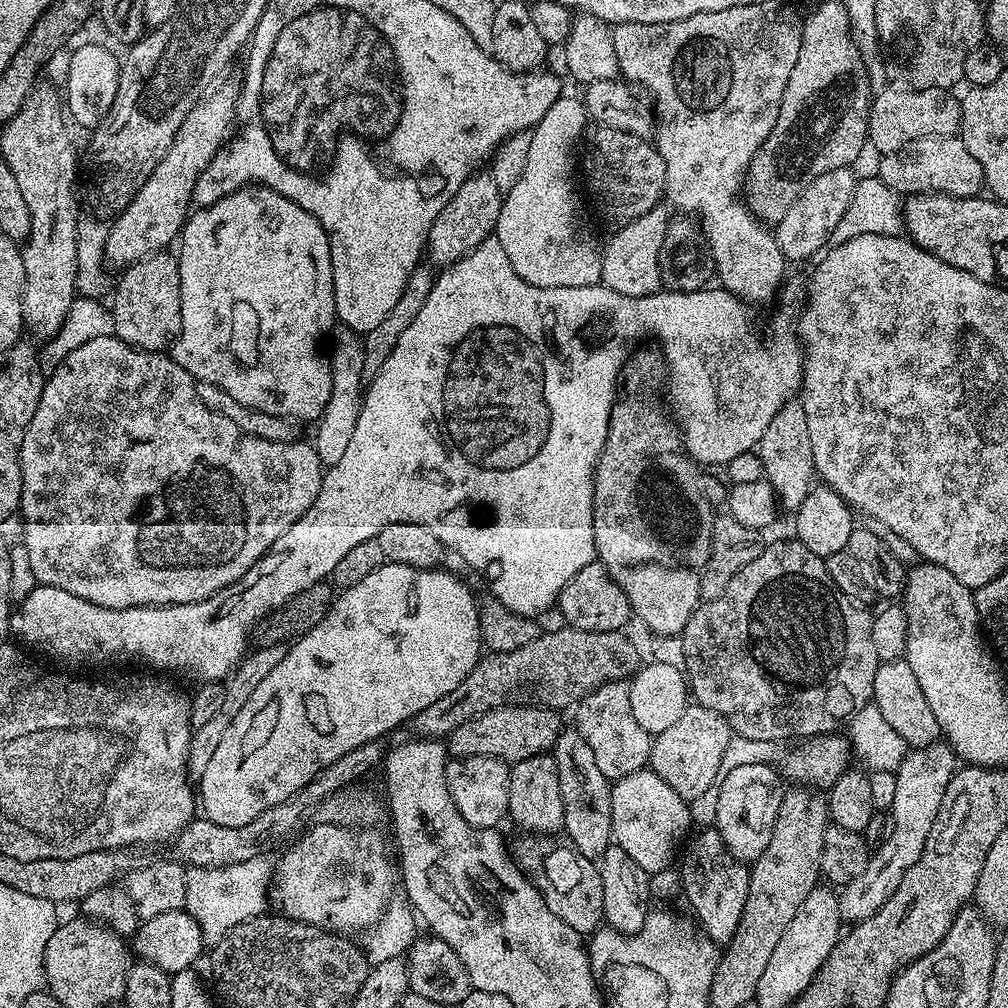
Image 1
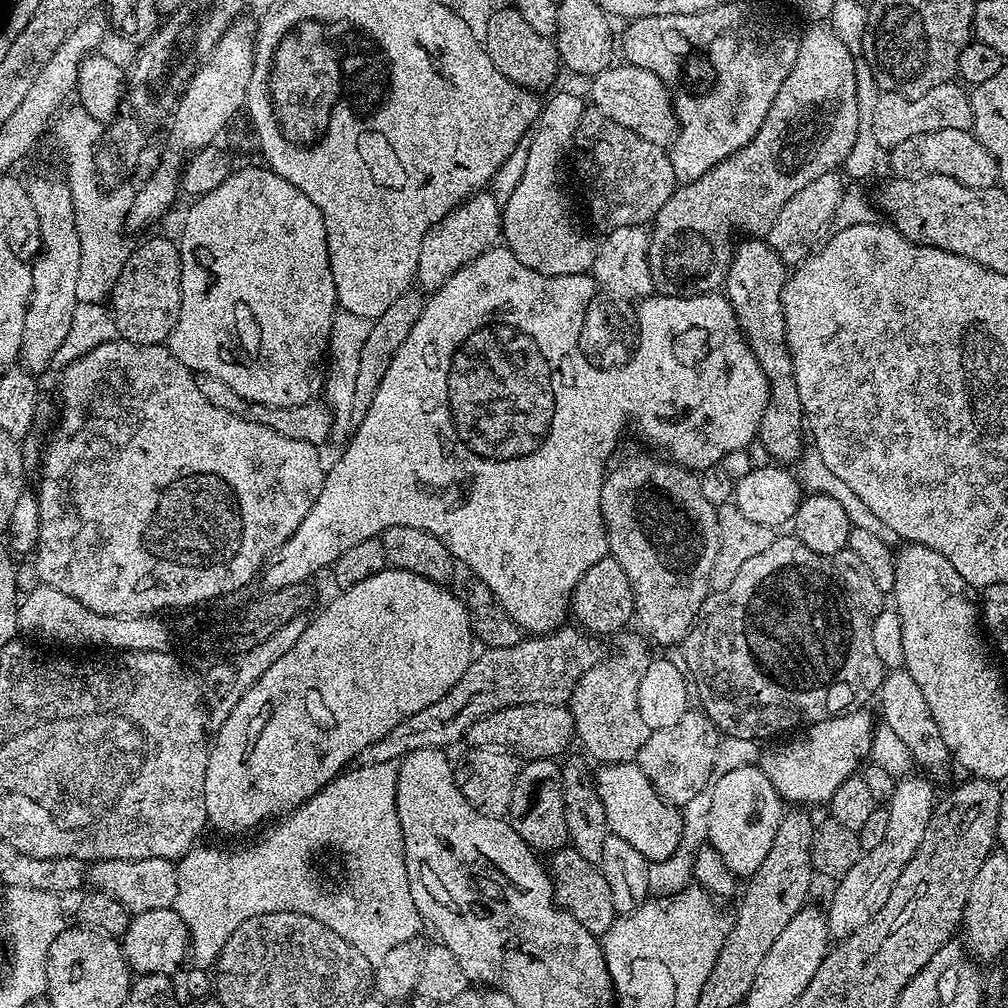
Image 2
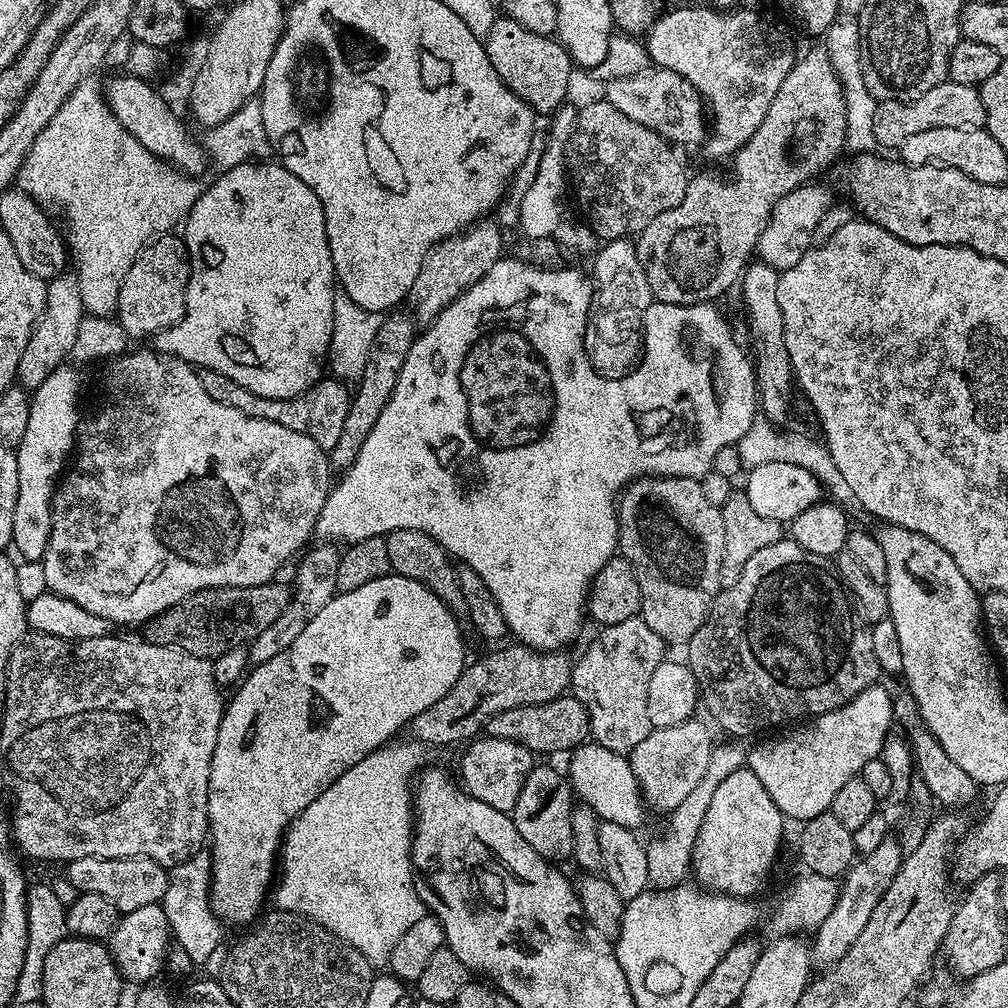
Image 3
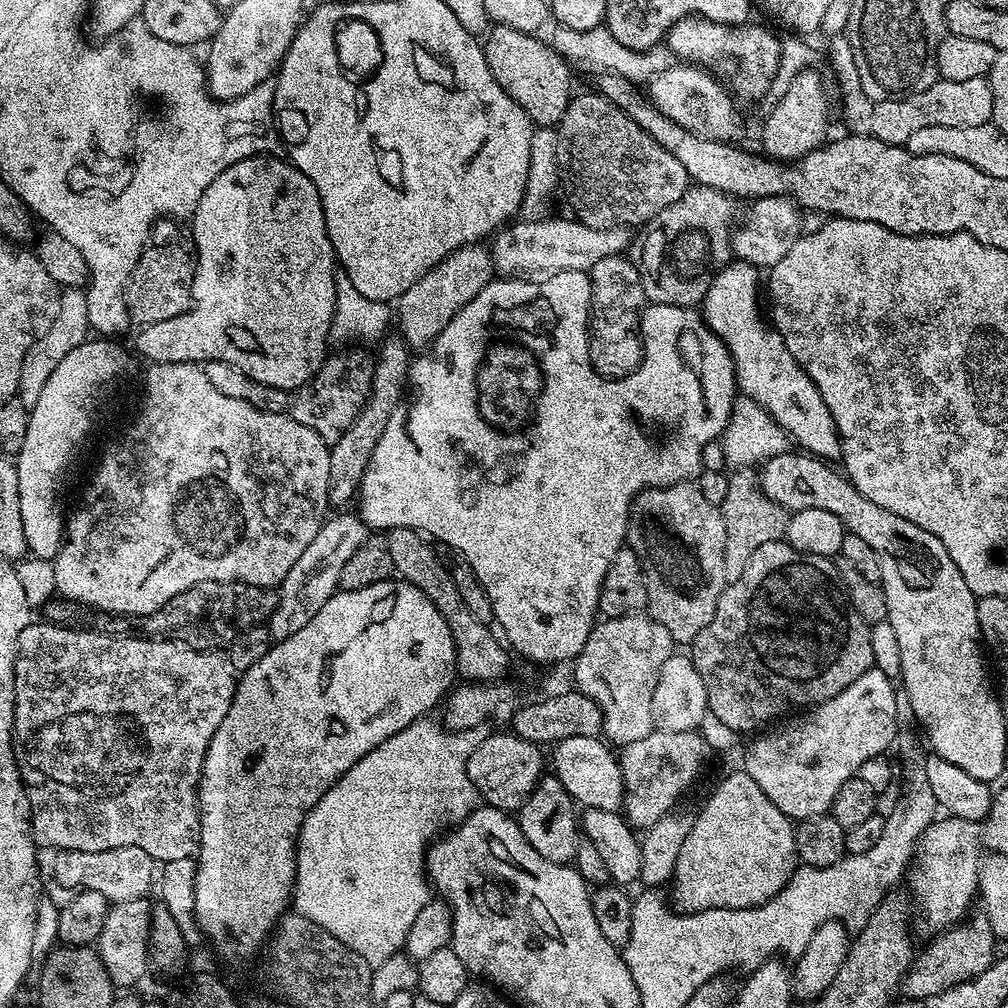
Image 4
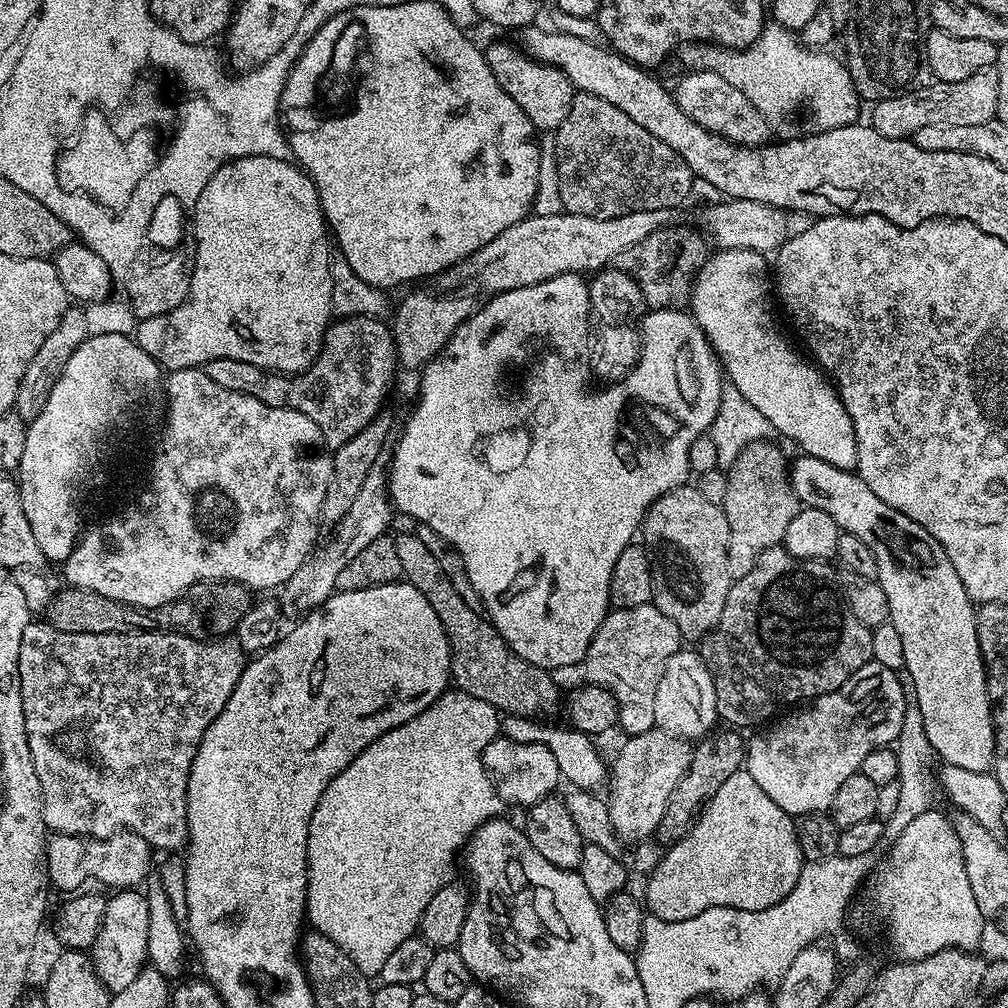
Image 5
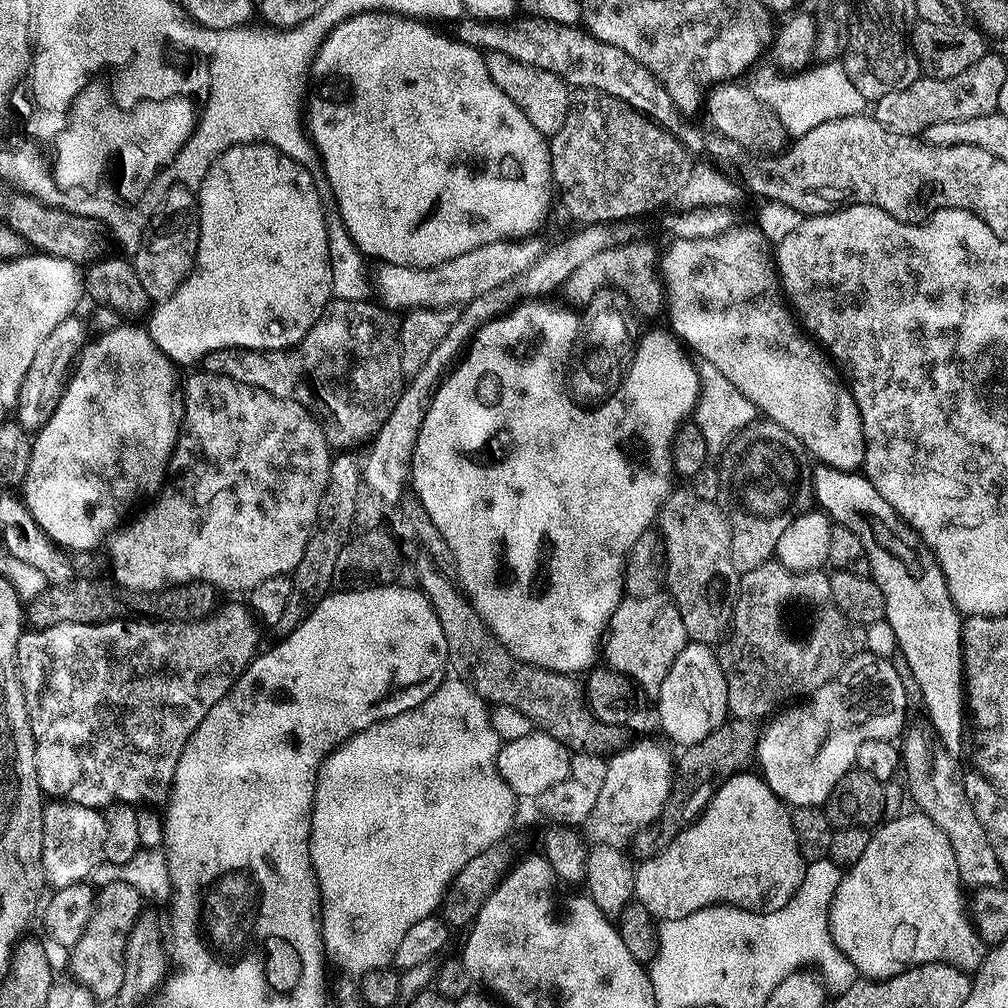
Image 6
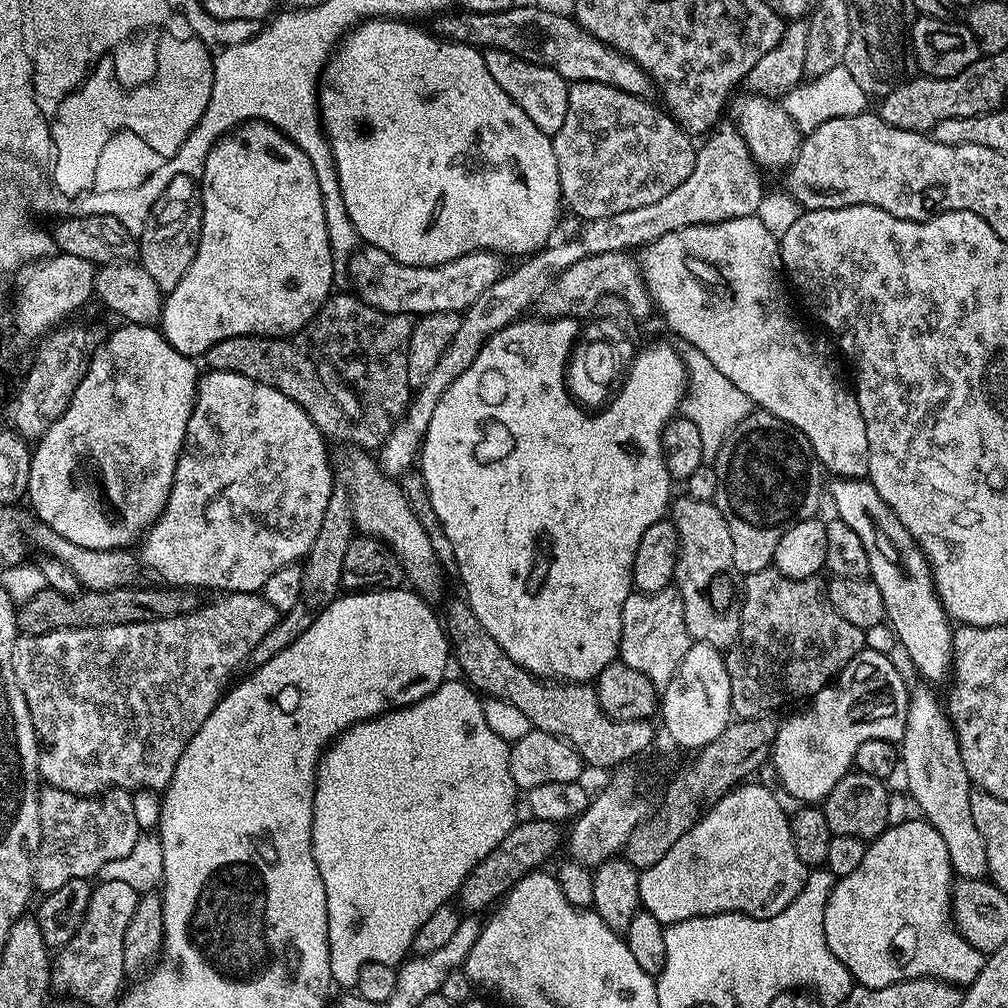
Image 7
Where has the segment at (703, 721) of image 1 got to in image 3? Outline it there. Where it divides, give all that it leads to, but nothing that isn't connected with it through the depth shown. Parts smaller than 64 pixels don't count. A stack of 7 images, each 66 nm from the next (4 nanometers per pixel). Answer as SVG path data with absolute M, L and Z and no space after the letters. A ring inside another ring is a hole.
M699 718L683 720L669 728L653 728L626 756L645 805L651 811L653 808L663 814L673 812L691 794L694 786L698 786L702 774L706 774L706 765L710 762L713 747L714 739Z

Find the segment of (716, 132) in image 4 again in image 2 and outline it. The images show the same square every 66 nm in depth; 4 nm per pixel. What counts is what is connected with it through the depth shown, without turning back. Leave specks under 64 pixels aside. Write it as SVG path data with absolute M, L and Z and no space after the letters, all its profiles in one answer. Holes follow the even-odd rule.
M620 62L591 77L590 84L592 100L603 119L612 120L618 126L626 126L626 130L634 130L634 134L646 138L646 142L668 146L676 139L678 125L674 96L662 78L658 78L658 74L650 74L650 70Z

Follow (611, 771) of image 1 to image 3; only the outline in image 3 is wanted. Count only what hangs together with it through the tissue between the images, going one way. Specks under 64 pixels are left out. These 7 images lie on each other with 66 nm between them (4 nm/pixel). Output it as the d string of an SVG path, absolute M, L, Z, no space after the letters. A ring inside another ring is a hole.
M639 616L626 618L626 622L603 625L599 631L589 642L588 649L580 657L575 657L570 692L588 711L591 739L610 751L627 754L653 730L650 714L646 714L646 690L650 690L650 677L654 670L658 670L660 663L666 659L666 645Z

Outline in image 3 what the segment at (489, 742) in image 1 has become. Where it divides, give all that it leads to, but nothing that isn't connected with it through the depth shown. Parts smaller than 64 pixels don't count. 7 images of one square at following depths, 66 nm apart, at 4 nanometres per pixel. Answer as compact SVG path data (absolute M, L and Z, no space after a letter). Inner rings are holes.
M565 694L550 702L514 706L510 710L502 710L488 719L486 732L494 738L506 738L510 742L518 742L529 748L533 754L540 752L568 754L589 739L588 711L575 696Z

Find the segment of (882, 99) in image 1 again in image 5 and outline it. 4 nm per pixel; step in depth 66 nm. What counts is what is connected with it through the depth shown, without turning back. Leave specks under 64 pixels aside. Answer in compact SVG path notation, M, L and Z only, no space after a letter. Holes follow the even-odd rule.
M990 67L986 70L978 70L978 74L970 74L970 78L962 78L962 82L937 80L924 88L915 87L912 91L901 96L875 101L871 108L870 123L873 128L878 130L878 134L886 134L886 138L898 138L899 140L912 138L915 137L918 130L922 130L922 126L935 126L937 122L942 122L946 126L982 126L996 119L998 74L995 67Z

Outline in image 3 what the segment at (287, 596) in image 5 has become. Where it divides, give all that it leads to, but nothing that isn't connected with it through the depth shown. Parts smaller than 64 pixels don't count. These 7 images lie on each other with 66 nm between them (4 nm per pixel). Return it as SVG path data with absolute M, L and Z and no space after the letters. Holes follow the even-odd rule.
M320 542L317 545L317 548L309 547L303 553L304 561L296 568L296 584L294 583L292 601L288 603L286 610L278 614L274 626L262 630L262 634L258 634L258 638L254 638L251 644L247 645L249 665L270 662L274 654L282 654L282 650L286 650L290 642L294 642L294 638L298 638L298 634L302 634L302 630L310 626L314 614L318 614L318 610L322 610L322 606L326 606L326 602L330 602L333 596L337 595L336 583L341 549L332 542Z

